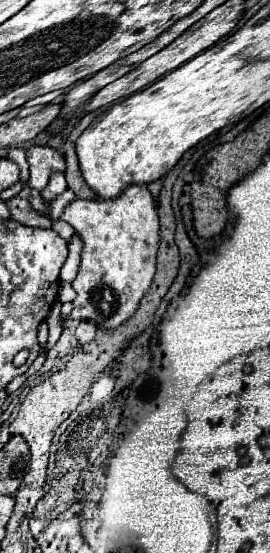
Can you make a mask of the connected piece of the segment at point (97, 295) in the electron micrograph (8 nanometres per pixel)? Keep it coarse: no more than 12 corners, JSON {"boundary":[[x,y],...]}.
{"boundary":[[150,191],[72,201],[72,319],[116,329],[156,273]]}

